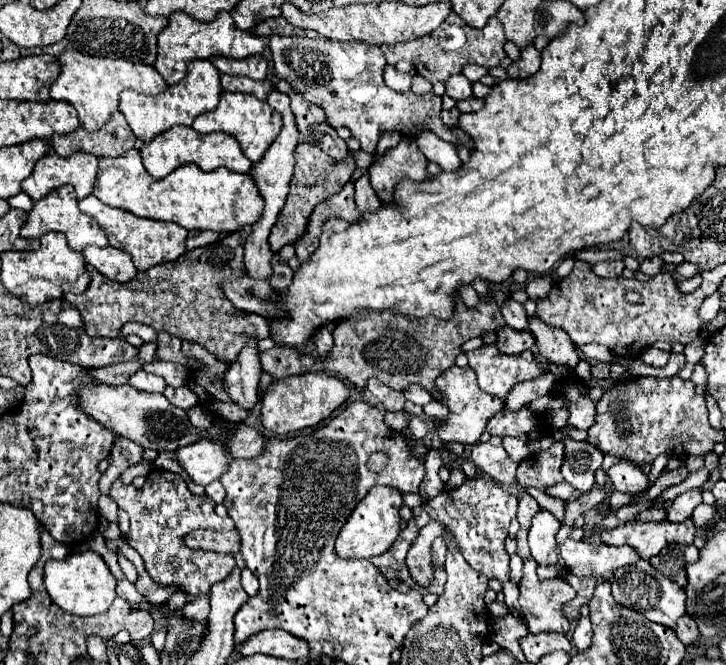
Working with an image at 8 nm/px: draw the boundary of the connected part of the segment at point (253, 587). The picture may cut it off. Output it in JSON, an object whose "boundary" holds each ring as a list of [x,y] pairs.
{"boundary":[[[243,569],[243,573],[241,573],[241,585],[249,593],[249,597],[259,591],[259,581],[257,581],[257,577],[249,569]]]}

